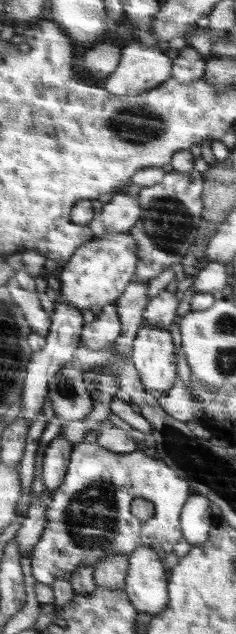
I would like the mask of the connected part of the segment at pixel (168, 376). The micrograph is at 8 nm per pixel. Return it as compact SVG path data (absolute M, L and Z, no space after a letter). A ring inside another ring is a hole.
M143 320L131 354L140 384L154 398L162 397L172 390L174 381L177 381L174 343L170 331L162 331L162 328Z

